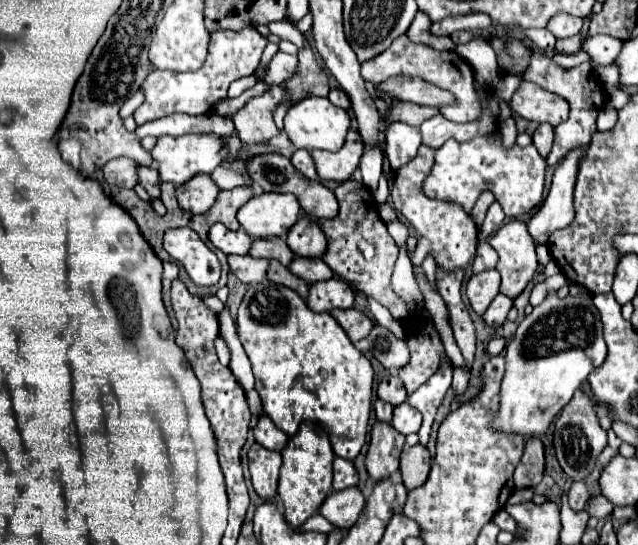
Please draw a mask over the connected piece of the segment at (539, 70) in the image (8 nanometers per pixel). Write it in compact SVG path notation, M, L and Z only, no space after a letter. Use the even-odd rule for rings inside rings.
M539 51L533 53L531 63L529 63L527 71L523 73L523 79L531 81L531 83L537 83L545 91L561 95L571 107L569 119L555 127L555 145L553 145L553 149L547 157L549 165L557 165L567 155L567 151L571 151L575 147L581 147L581 145L587 145L591 141L591 135L595 135L595 131L597 131L595 119L597 119L597 113L599 113L599 105L605 103L605 97L603 97L605 89L597 81L597 77L593 73L593 67L589 63L581 63L573 69L563 69L563 67L551 63L551 59L547 55L539 53Z

